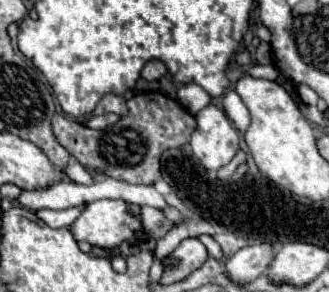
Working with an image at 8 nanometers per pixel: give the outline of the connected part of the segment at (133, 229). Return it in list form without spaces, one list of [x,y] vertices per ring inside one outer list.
[[[104,199],[86,203],[82,213],[70,225],[76,241],[88,241],[104,249],[118,247],[122,241],[140,237],[144,227],[138,219],[128,215],[124,201]]]

